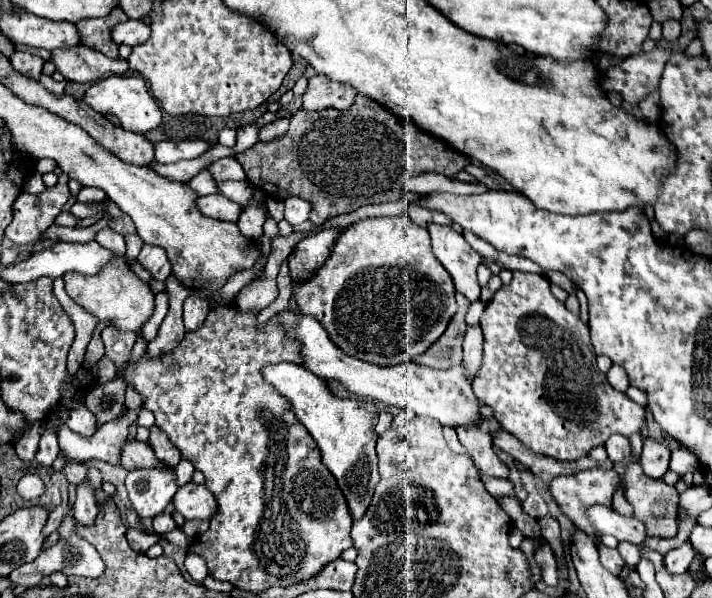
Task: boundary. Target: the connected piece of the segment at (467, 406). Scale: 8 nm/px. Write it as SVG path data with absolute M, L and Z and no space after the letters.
M281 312L277 314L287 330L287 336L299 338L303 344L303 360L305 368L313 374L321 376L323 380L335 380L341 386L345 386L349 392L355 392L357 396L375 398L385 404L393 404L397 408L411 408L415 414L423 414L429 418L439 420L443 426L459 428L459 426L477 426L479 430L487 432L489 436L495 436L501 428L495 420L489 420L481 414L479 400L475 398L471 384L465 375L463 364L451 368L451 370L433 370L427 366L417 366L411 362L397 364L397 366L377 366L367 364L365 360L355 360L353 356L347 356L341 352L327 336L325 328L313 318L305 314L293 314L293 312Z

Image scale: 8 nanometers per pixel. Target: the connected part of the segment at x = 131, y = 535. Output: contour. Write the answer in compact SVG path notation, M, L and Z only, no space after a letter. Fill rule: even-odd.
M129 528L126 538L130 547L137 553L146 553L146 551L158 543L163 536L158 534L147 534L136 529Z

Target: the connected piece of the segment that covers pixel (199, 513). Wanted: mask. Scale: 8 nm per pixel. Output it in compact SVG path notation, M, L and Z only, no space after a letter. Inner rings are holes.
M193 482L177 490L173 504L177 512L181 512L187 520L211 520L217 512L217 500L207 490L207 486L199 486Z

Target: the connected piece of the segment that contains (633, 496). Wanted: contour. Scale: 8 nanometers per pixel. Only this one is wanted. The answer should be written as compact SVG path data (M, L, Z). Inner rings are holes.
M631 462L623 474L623 494L627 502L635 508L635 518L639 518L649 536L659 536L659 538L673 538L677 534L677 504L679 504L679 494L675 488L667 486L663 480L653 480L643 474L643 468L639 462Z

